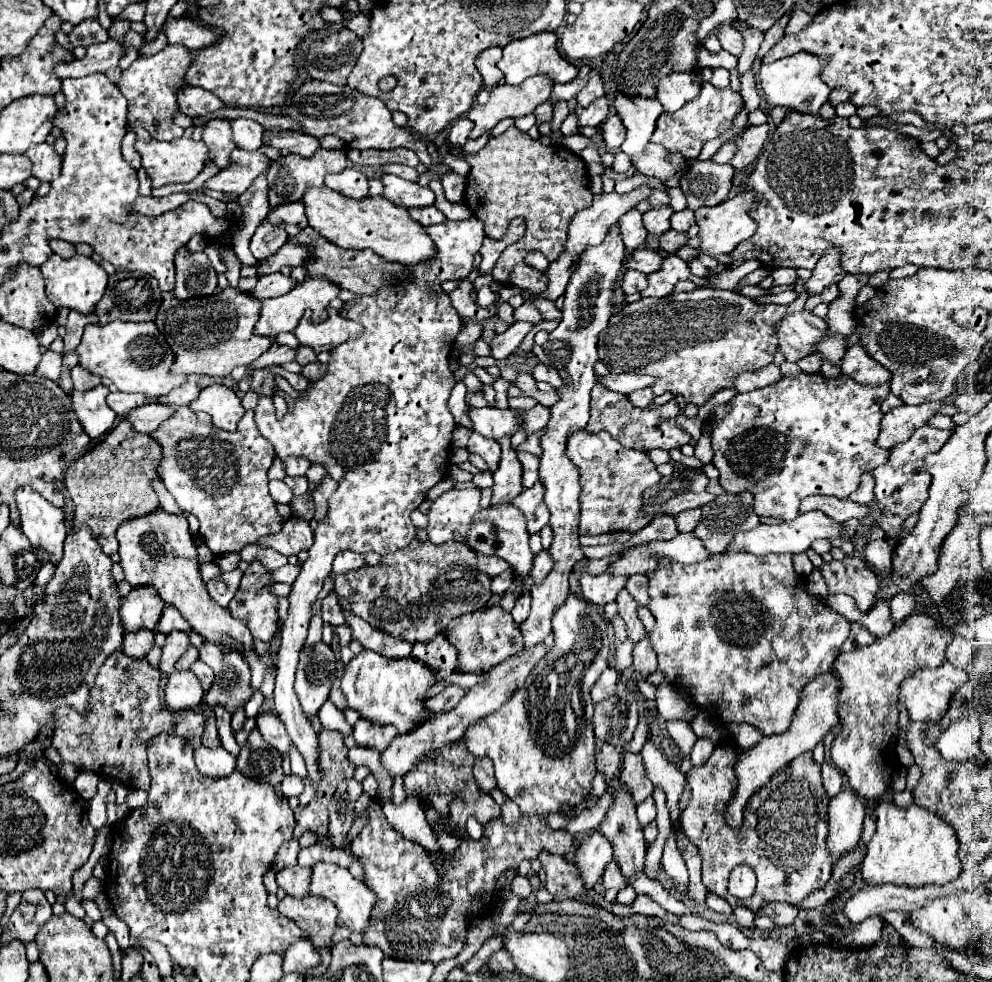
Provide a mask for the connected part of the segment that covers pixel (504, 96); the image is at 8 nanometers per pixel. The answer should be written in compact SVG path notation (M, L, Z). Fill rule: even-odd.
M536 75L520 85L498 83L490 91L490 99L484 105L476 105L468 111L468 119L474 121L472 139L480 137L488 129L492 129L498 121L506 117L524 117L532 113L540 103L550 99L552 93L552 79L548 75Z

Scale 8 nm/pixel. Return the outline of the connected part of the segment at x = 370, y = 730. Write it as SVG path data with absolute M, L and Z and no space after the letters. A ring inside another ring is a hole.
M358 719L354 725L354 739L362 747L374 748L382 752L398 735L397 729L392 725L382 725L382 723L370 723L366 719Z

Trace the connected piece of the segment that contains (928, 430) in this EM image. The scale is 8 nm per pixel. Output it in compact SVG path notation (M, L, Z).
M924 425L924 427L916 429L908 441L892 447L890 459L886 465L880 465L870 471L876 477L874 495L882 507L882 517L878 517L878 523L884 529L886 537L902 539L900 529L902 529L904 519L912 513L918 513L918 509L924 505L924 499L928 499L928 483L932 483L932 481L924 469L924 457L930 453L936 453L946 443L948 435L952 435L952 431L934 429L934 427Z

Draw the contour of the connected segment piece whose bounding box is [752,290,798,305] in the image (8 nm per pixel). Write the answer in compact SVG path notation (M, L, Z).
M787 290L780 294L767 295L757 299L752 298L752 300L762 304L774 303L778 305L789 305L797 297L798 297L798 294L795 291Z

